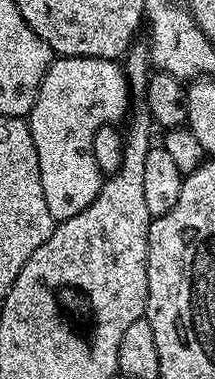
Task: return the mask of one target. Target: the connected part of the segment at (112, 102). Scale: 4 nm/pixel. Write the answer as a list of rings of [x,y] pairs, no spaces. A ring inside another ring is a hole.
[[[66,55],[54,58],[43,77],[43,85],[39,85],[35,105],[27,116],[31,137],[35,141],[35,153],[39,153],[39,177],[43,181],[43,197],[47,197],[47,209],[51,209],[53,220],[75,217],[75,213],[83,213],[83,209],[87,209],[87,205],[95,201],[103,182],[99,165],[95,165],[93,152],[95,133],[101,127],[120,124],[130,111],[129,82],[125,76],[124,66],[118,60]]]

